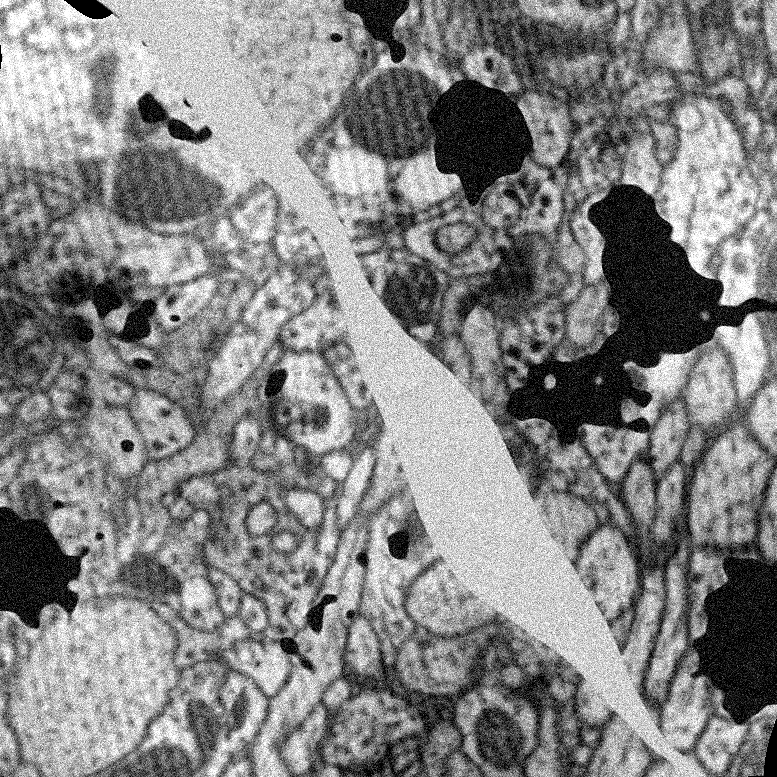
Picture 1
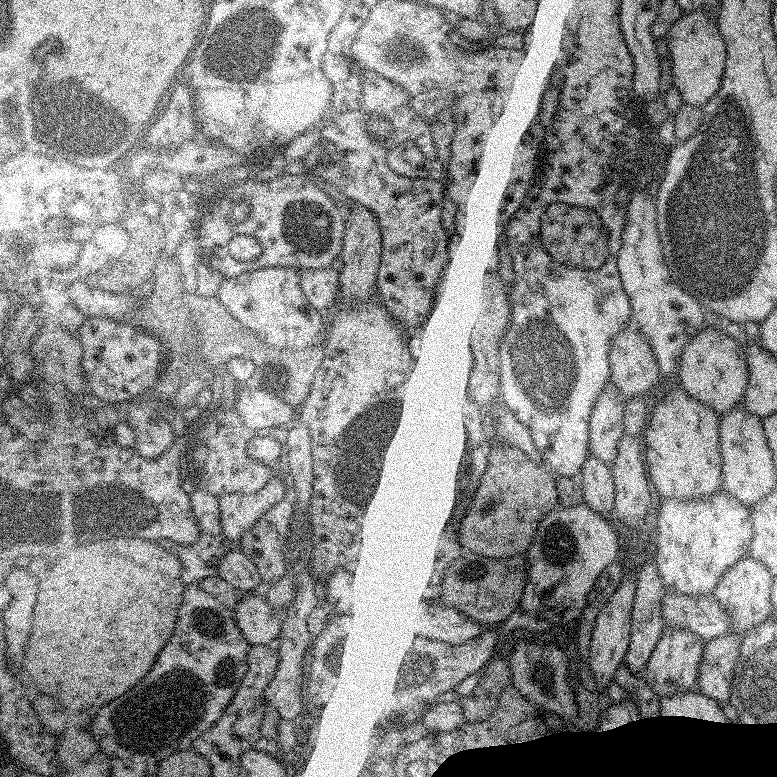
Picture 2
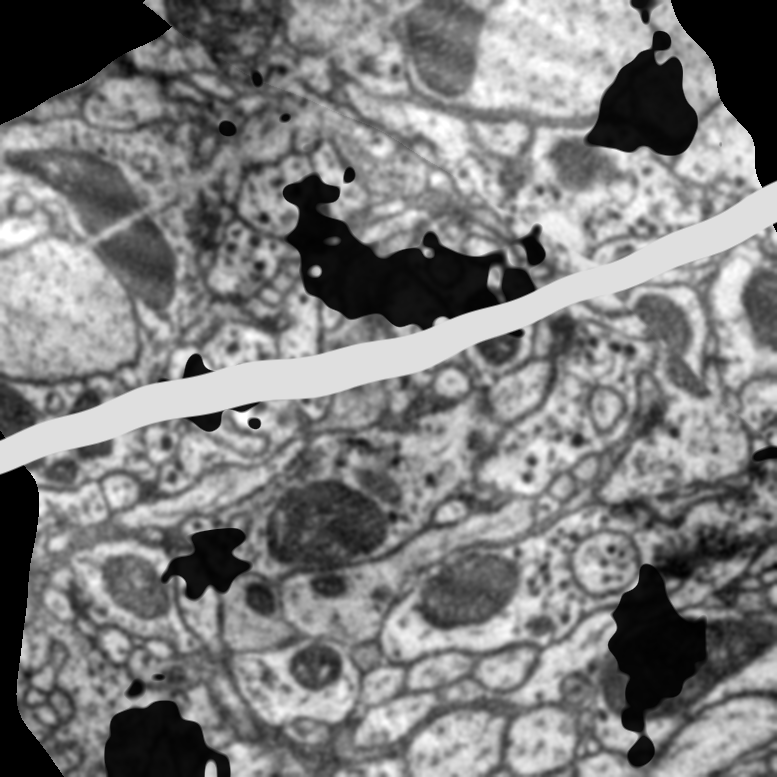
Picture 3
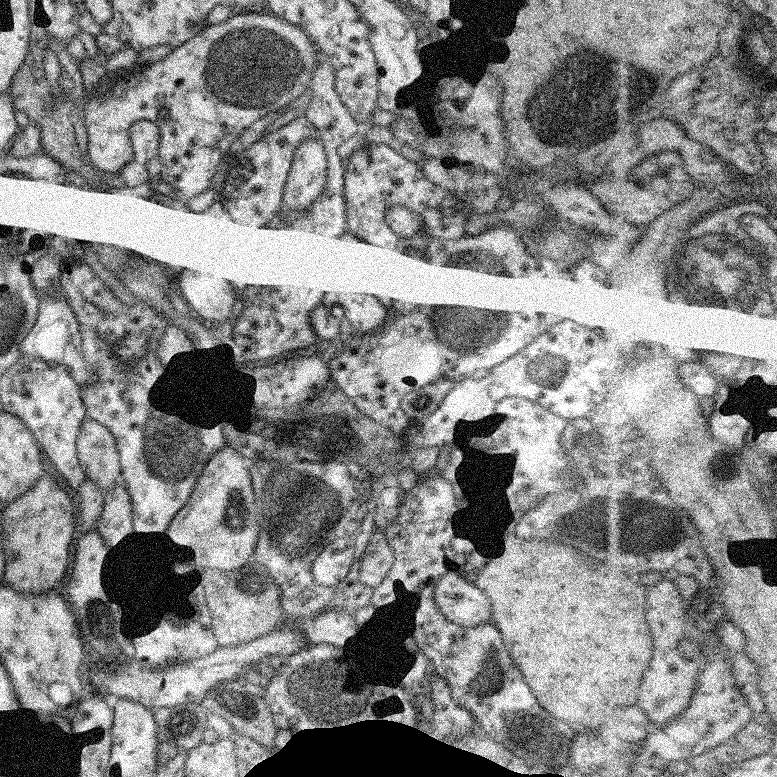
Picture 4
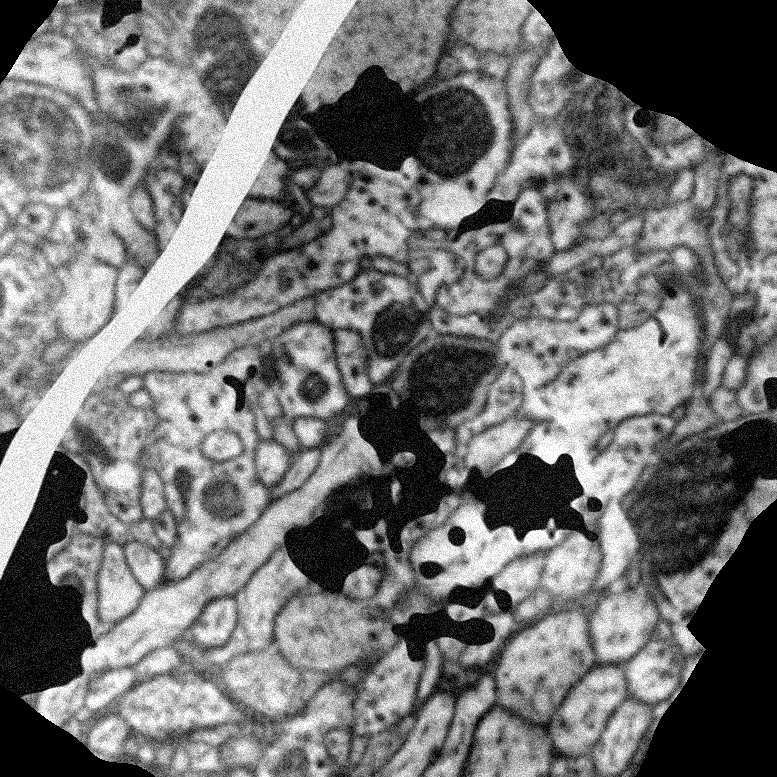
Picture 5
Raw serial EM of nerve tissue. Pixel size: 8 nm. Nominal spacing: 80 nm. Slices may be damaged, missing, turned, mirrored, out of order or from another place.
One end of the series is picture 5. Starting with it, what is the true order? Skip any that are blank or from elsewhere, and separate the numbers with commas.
5, 1, 2, 3, 4

